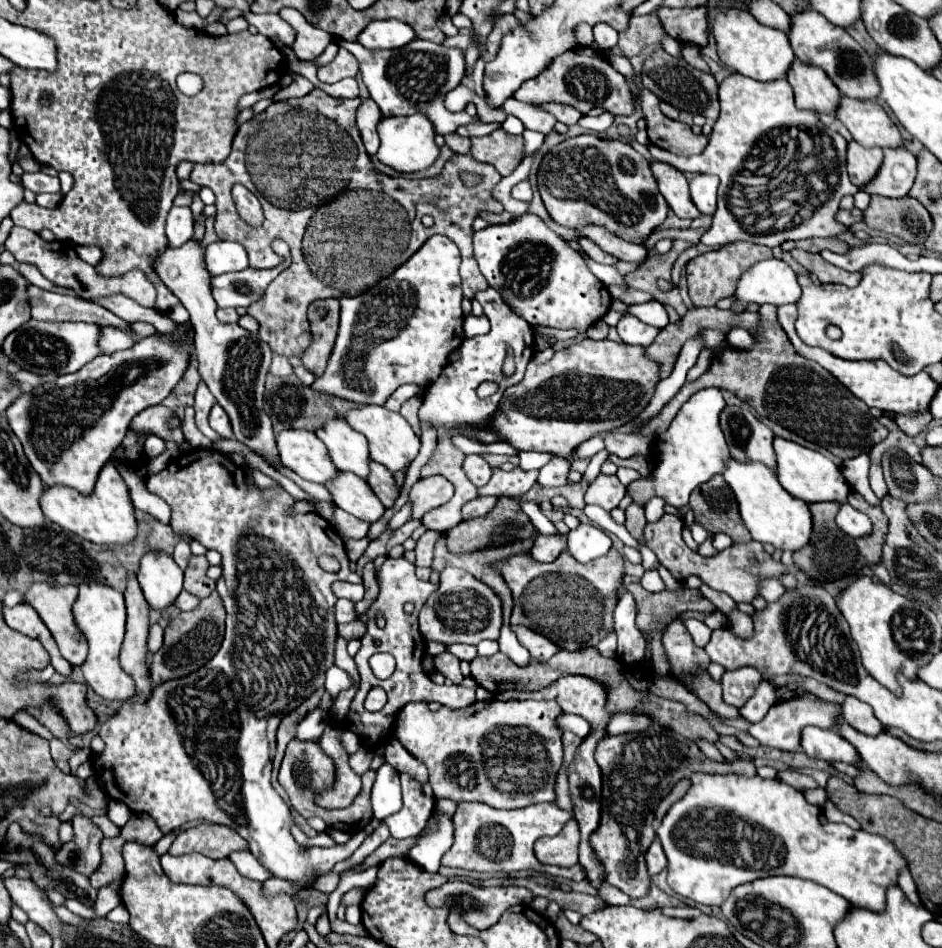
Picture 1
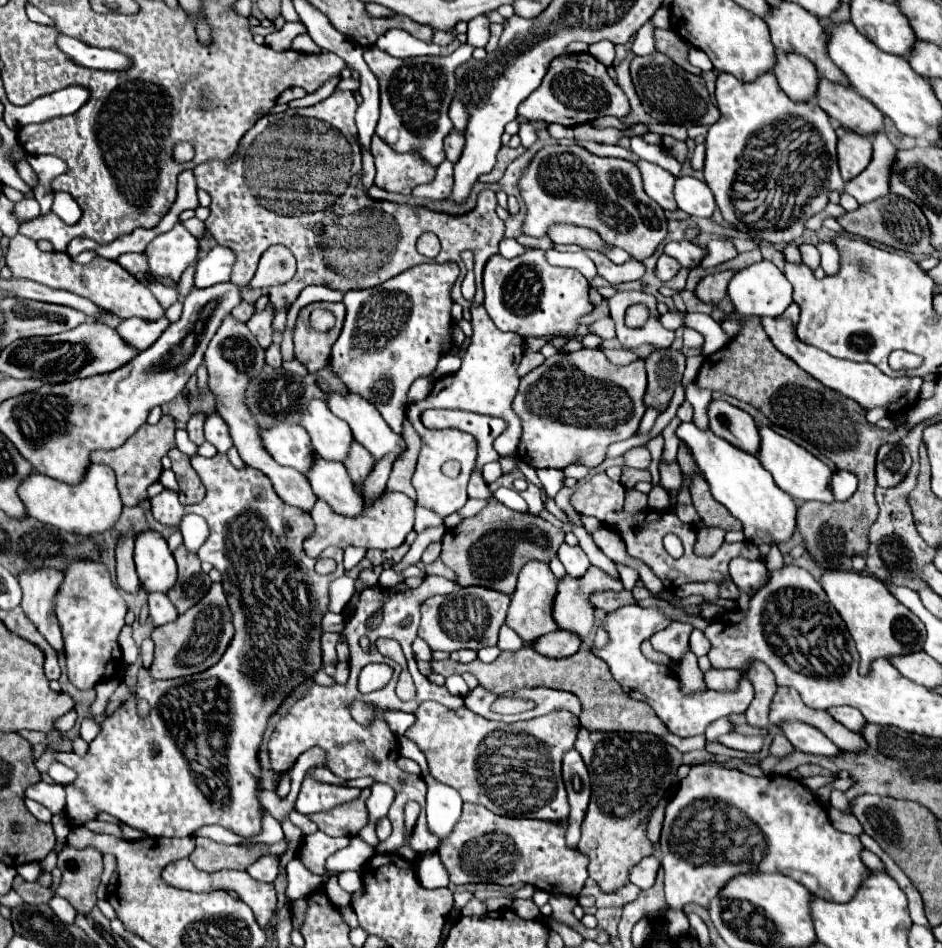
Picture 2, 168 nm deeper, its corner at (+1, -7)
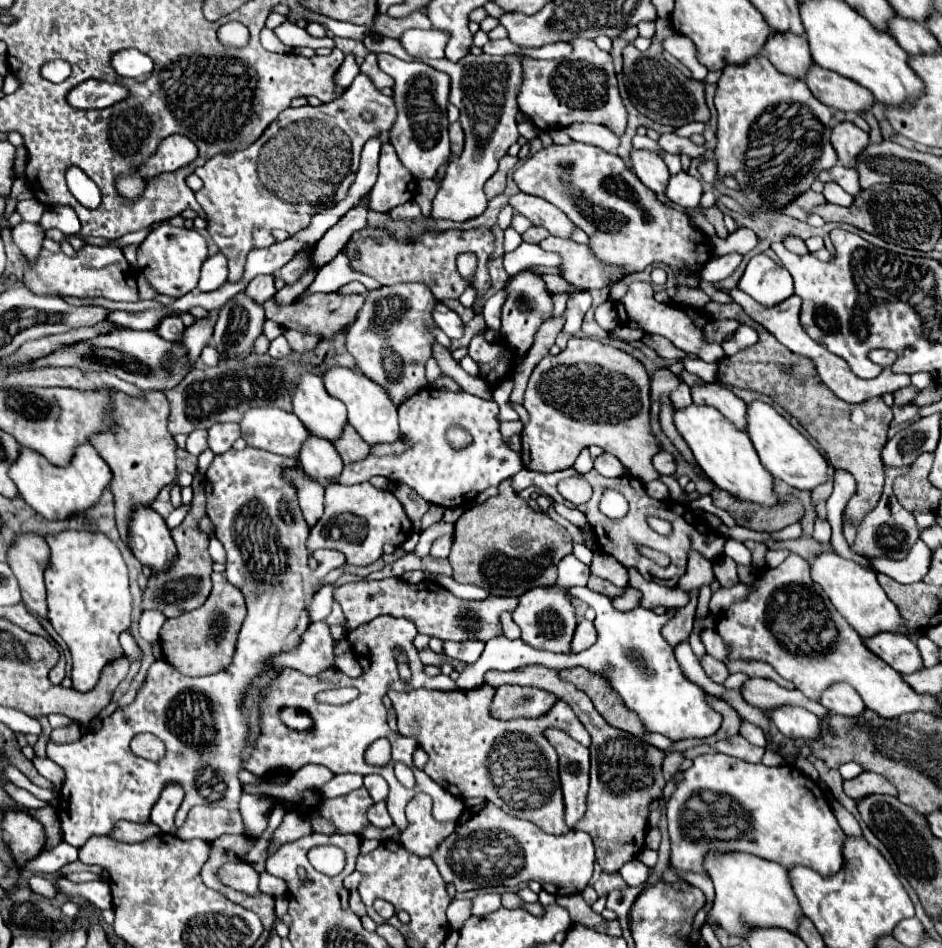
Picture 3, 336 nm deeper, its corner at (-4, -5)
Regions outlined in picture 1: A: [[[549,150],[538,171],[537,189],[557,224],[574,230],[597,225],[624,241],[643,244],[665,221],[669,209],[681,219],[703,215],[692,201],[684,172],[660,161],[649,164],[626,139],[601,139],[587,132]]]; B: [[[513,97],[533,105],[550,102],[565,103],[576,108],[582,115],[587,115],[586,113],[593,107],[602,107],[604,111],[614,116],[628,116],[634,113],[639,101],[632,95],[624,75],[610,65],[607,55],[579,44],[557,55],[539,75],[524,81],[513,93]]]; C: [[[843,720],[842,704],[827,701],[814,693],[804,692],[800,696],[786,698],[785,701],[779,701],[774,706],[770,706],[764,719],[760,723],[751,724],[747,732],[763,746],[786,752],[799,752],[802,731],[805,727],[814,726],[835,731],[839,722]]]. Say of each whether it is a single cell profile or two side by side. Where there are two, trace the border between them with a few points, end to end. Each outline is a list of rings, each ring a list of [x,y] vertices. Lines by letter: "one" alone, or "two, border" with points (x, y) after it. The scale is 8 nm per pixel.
A: two, border (651, 164), (650, 169), (657, 188), (669, 208)
B: one
C: one

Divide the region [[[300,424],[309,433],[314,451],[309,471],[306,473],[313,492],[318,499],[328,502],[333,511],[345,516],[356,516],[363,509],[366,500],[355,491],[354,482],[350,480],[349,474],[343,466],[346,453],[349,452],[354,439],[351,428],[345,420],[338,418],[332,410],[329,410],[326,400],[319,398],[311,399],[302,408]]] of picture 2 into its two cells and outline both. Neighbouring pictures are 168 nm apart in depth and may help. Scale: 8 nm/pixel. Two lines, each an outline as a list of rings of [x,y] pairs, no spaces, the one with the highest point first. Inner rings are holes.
[[[311,399],[302,408],[300,424],[311,437],[314,455],[344,463],[353,434],[345,420],[329,410],[326,400]]]
[[[314,455],[306,476],[317,498],[328,502],[333,511],[353,517],[363,509],[366,500],[355,491],[343,463]]]

